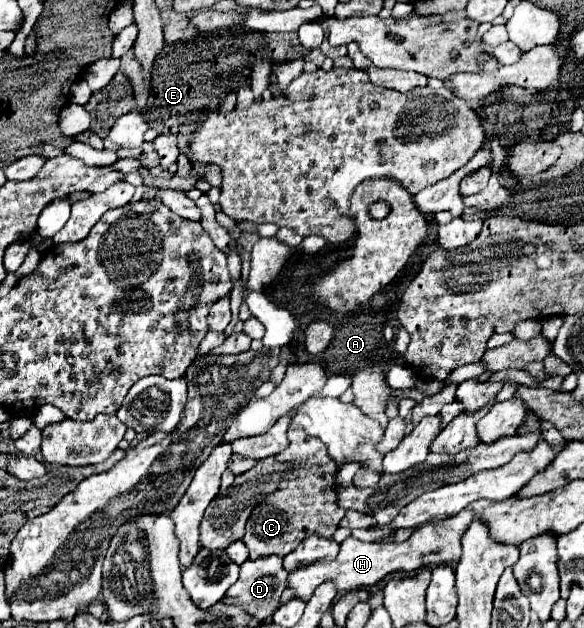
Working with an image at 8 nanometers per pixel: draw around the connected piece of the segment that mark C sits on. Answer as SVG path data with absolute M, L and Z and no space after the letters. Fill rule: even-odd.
M290 429L288 437L290 445L276 455L276 461L292 461L294 467L290 469L290 477L282 479L278 491L254 507L254 513L246 523L246 535L242 541L250 551L250 559L262 559L268 555L286 557L296 549L298 541L308 535L332 537L346 513L336 505L334 491L330 489L330 477L336 471L336 463L328 457L326 445L316 437L302 433L302 429Z

